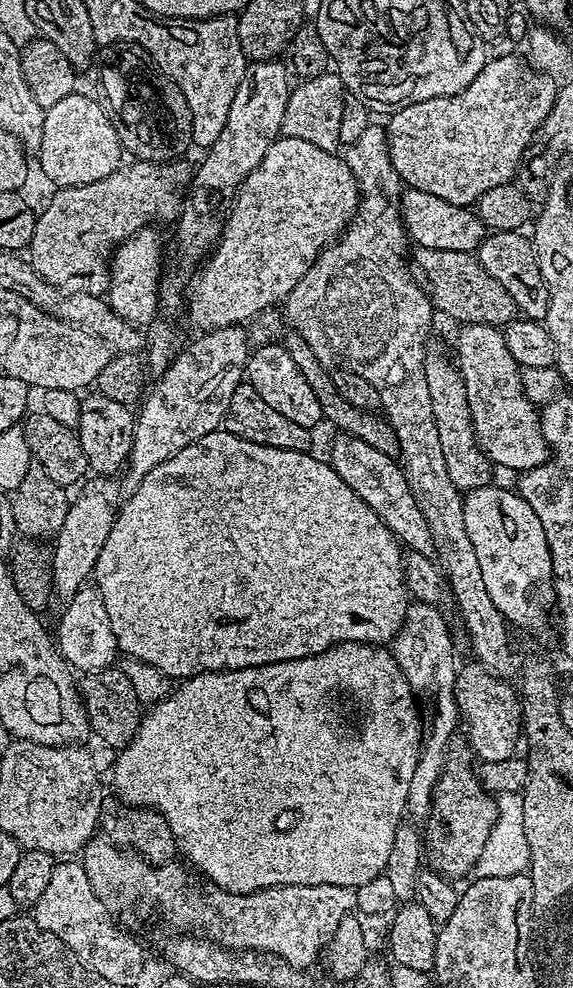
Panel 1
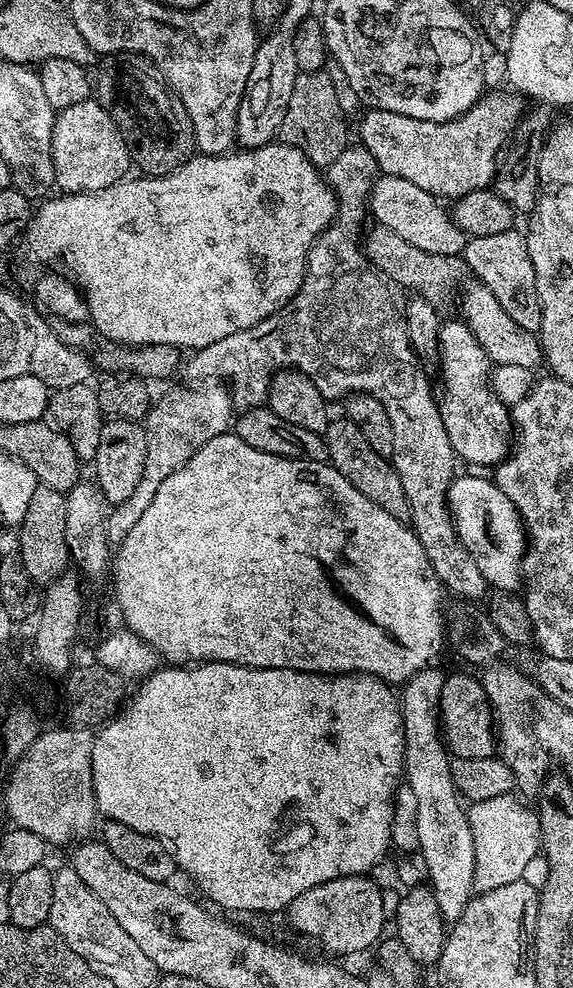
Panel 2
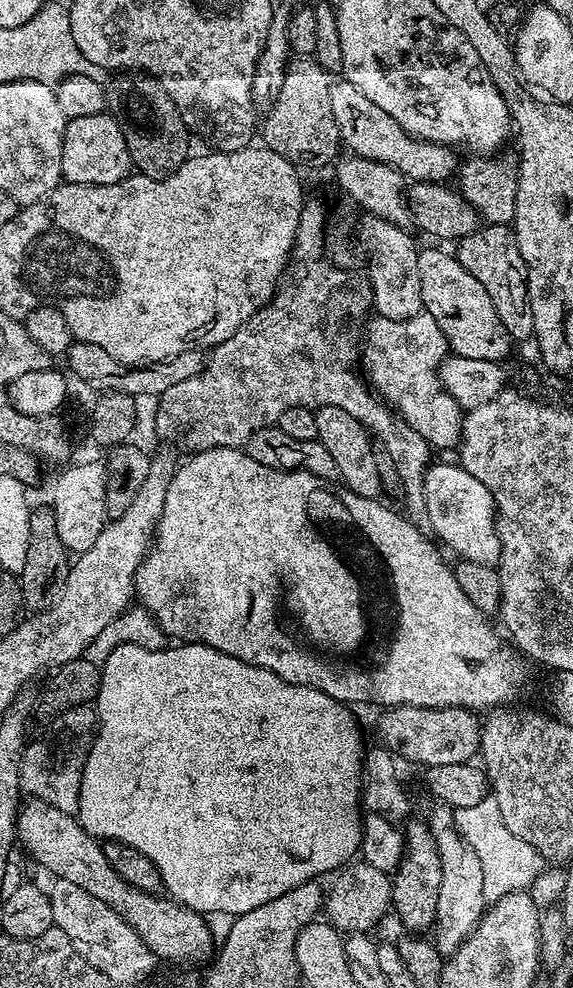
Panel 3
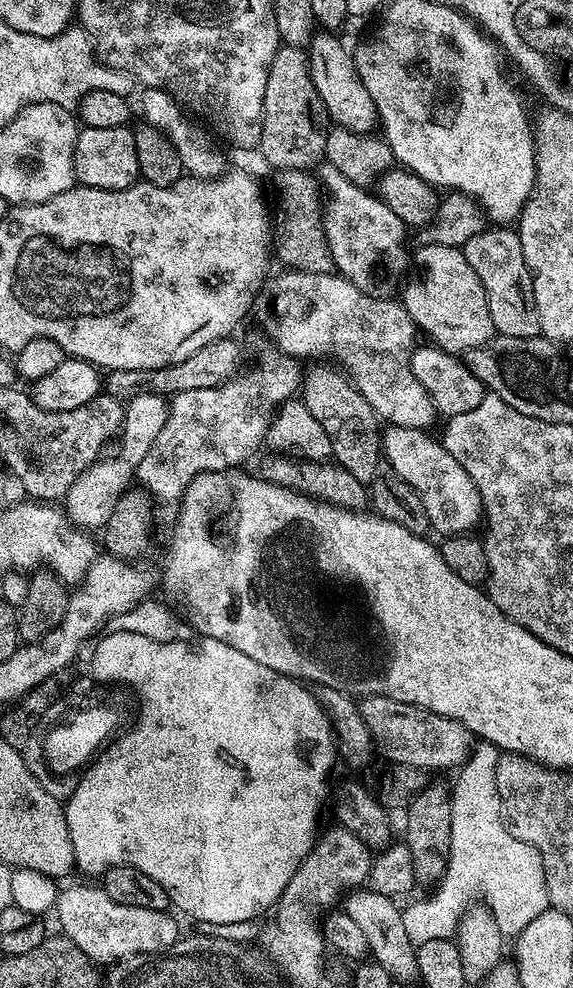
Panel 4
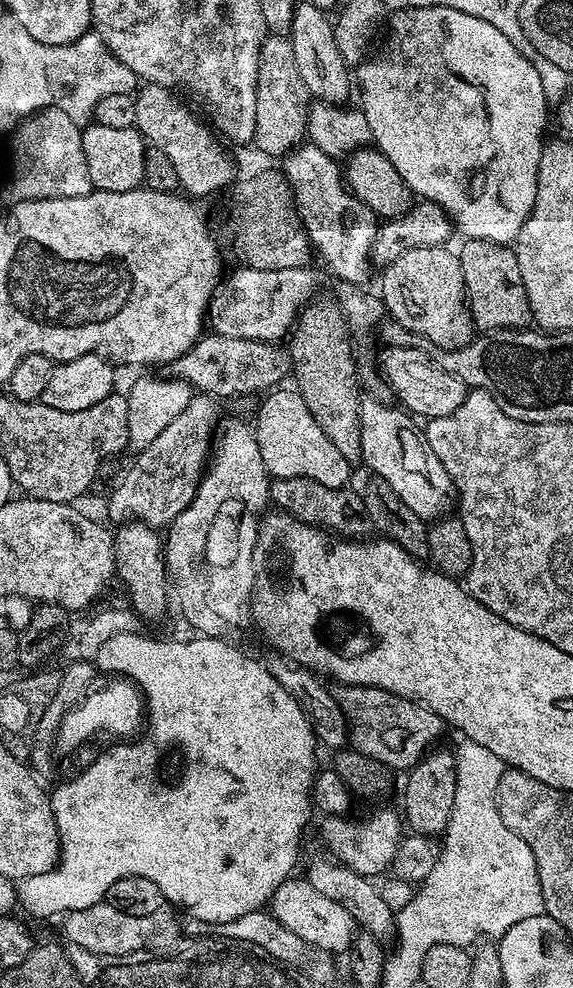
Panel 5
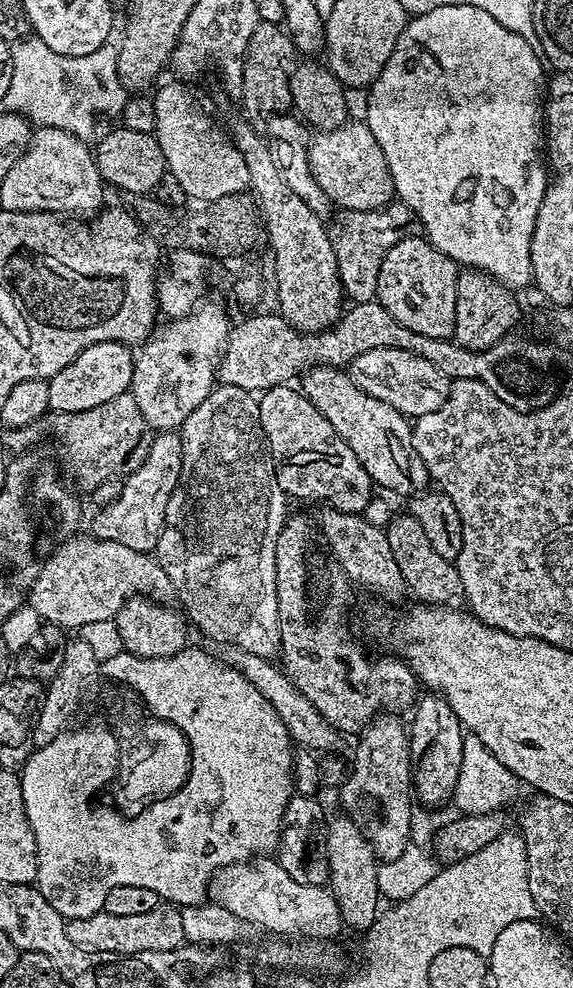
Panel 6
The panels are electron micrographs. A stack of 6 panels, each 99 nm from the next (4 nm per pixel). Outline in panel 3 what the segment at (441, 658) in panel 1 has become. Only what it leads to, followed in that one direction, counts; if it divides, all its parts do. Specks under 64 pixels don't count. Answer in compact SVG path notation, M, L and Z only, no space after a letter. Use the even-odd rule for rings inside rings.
M433 803L433 808L426 815L428 833L432 835L432 841L436 843L436 853L442 862L442 887L438 890L438 914L434 925L434 943L441 956L447 958L462 946L462 942L476 929L480 917L484 915L486 901L484 899L484 883L482 882L482 862L478 862L478 854L460 837L460 831L456 829L456 818L453 809L444 803Z

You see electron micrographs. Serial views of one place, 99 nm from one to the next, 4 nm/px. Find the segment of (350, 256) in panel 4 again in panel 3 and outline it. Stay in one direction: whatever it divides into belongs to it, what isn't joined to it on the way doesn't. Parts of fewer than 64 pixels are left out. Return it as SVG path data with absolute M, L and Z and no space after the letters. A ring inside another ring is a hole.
M367 214L359 217L355 227L354 240L368 259L366 283L372 290L376 316L387 319L406 320L421 313L422 278L418 278L418 258L420 252L412 241L411 231L399 228L377 216Z

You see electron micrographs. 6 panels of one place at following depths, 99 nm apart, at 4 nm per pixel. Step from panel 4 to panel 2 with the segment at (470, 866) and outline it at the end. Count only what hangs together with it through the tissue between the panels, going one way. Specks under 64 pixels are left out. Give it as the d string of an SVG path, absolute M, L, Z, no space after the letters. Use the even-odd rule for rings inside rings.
M509 794L496 798L490 798L489 801L478 801L473 803L471 807L467 809L470 830L474 834L474 885L482 886L483 890L494 890L498 886L506 886L506 882L514 882L515 880L521 879L521 877L525 875L524 871L527 870L528 863L530 863L535 856L537 859L538 853L540 852L540 822L537 813L533 811L533 809L531 812L530 809L523 808L519 802L521 803L515 795Z

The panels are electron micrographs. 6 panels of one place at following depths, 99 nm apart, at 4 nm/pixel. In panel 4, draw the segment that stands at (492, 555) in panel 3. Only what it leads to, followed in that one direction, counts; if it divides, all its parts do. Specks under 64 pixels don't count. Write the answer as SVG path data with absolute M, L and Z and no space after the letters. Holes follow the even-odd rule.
M391 425L382 432L382 456L390 462L390 466L401 478L409 484L422 498L422 506L426 506L426 518L431 531L444 532L445 537L459 536L473 531L476 523L480 524L483 513L483 503L480 500L478 487L466 474L466 470L458 464L457 459L449 454L439 439L436 440L427 431L420 428L407 428L406 426Z

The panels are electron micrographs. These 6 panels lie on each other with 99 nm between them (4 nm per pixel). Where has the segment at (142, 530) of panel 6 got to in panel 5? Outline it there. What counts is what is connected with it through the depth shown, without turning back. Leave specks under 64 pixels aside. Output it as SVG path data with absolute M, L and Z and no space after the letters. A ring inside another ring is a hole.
M207 394L193 395L182 414L150 446L138 452L132 469L121 478L120 485L113 490L108 500L110 519L115 522L139 521L160 530L171 525L176 516L186 510L206 471L210 445L214 440L212 427L216 424L216 408L212 404L215 404L213 397Z

